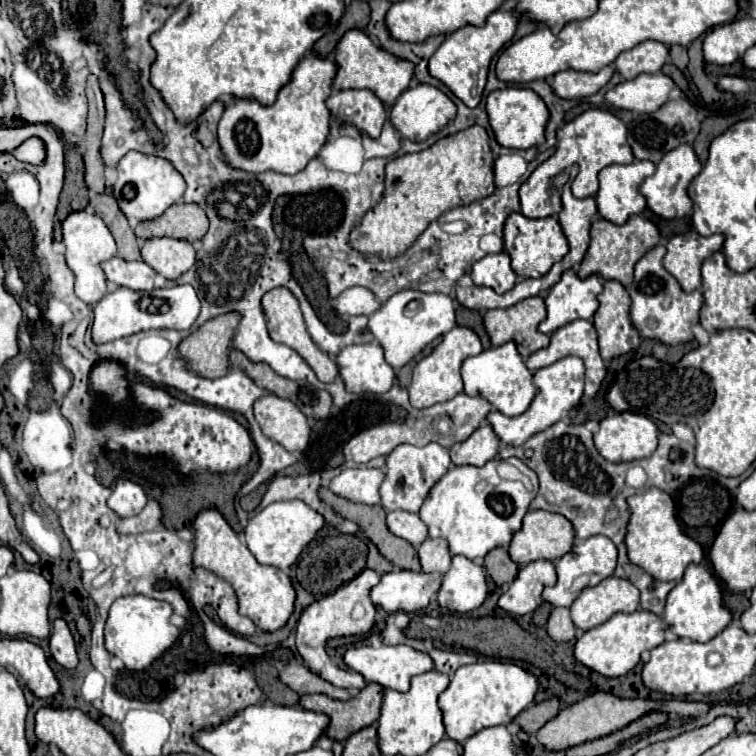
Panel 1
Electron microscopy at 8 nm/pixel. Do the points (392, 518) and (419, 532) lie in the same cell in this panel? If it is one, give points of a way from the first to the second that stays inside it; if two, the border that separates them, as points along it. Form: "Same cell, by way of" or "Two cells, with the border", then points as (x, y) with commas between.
Same cell, by way of (405, 531)

